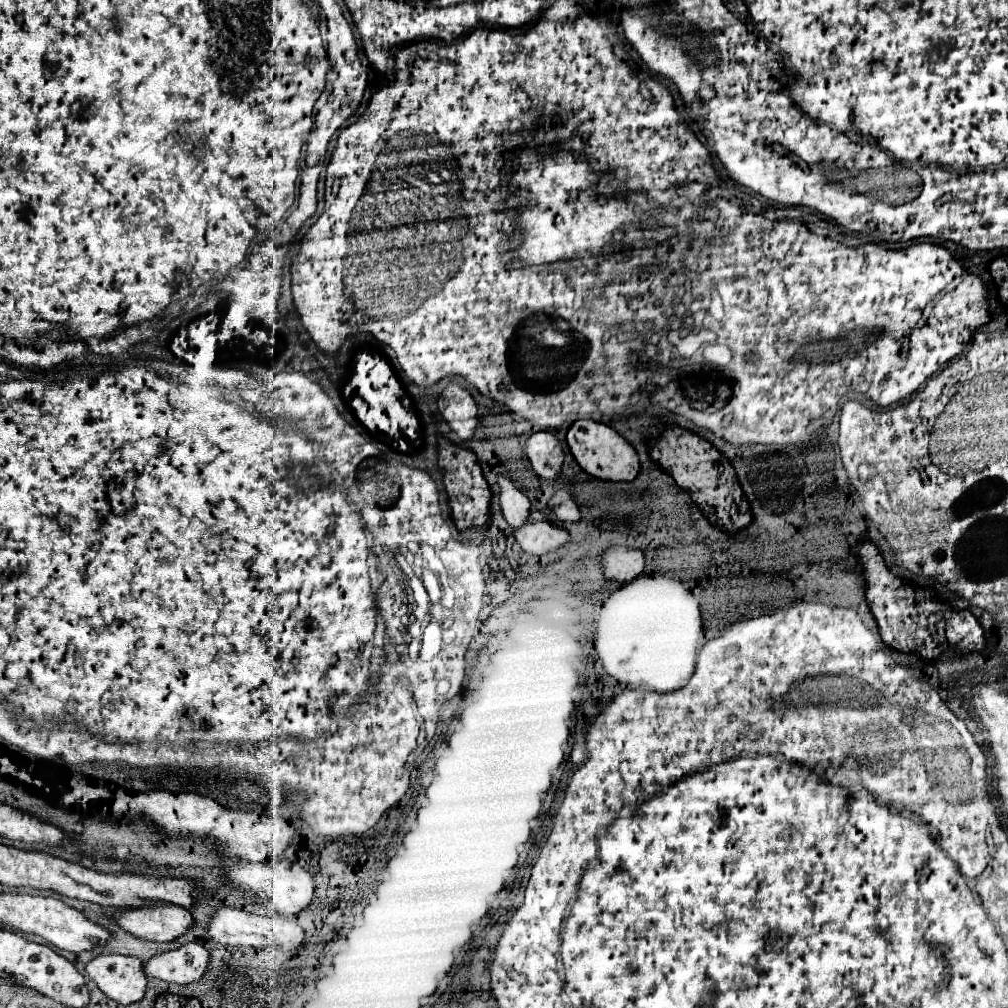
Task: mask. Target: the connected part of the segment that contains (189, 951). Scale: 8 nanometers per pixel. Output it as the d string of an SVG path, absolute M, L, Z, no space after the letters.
M187 943L181 949L173 949L155 955L145 965L145 973L167 983L189 985L199 981L209 967L209 951L201 943Z

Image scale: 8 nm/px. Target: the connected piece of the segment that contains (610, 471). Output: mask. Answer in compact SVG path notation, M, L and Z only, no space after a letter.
M591 419L577 421L567 431L567 443L569 443L569 449L575 457L575 461L579 463L579 467L595 479L613 481L613 483L631 483L641 471L637 451L609 425L595 423Z

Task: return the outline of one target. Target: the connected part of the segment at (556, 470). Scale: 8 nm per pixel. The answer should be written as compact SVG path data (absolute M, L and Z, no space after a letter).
M541 431L527 439L527 457L535 469L535 473L551 483L561 477L563 465L563 445L553 433Z

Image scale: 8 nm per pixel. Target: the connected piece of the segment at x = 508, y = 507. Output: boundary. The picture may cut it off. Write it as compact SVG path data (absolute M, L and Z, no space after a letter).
M499 477L499 487L501 487L501 511L503 511L503 517L507 519L507 523L511 527L523 527L523 523L527 521L529 517L529 511L531 511L531 503L529 499L517 491L513 487L511 481L507 481L505 477Z

